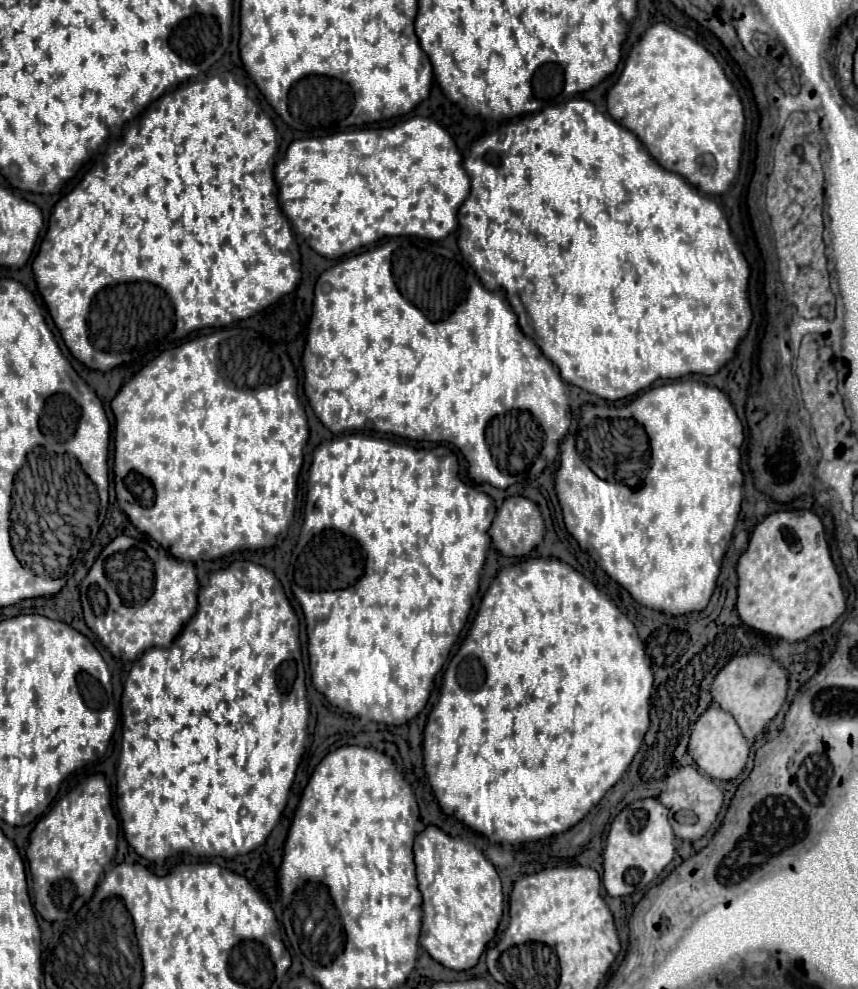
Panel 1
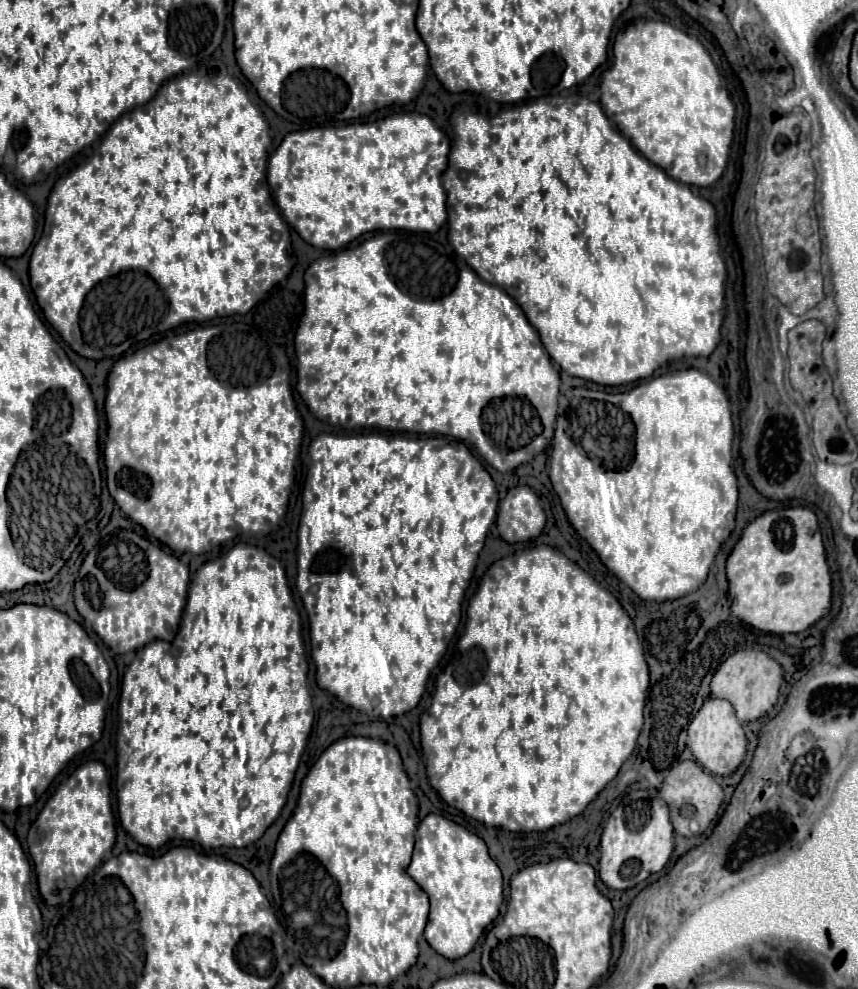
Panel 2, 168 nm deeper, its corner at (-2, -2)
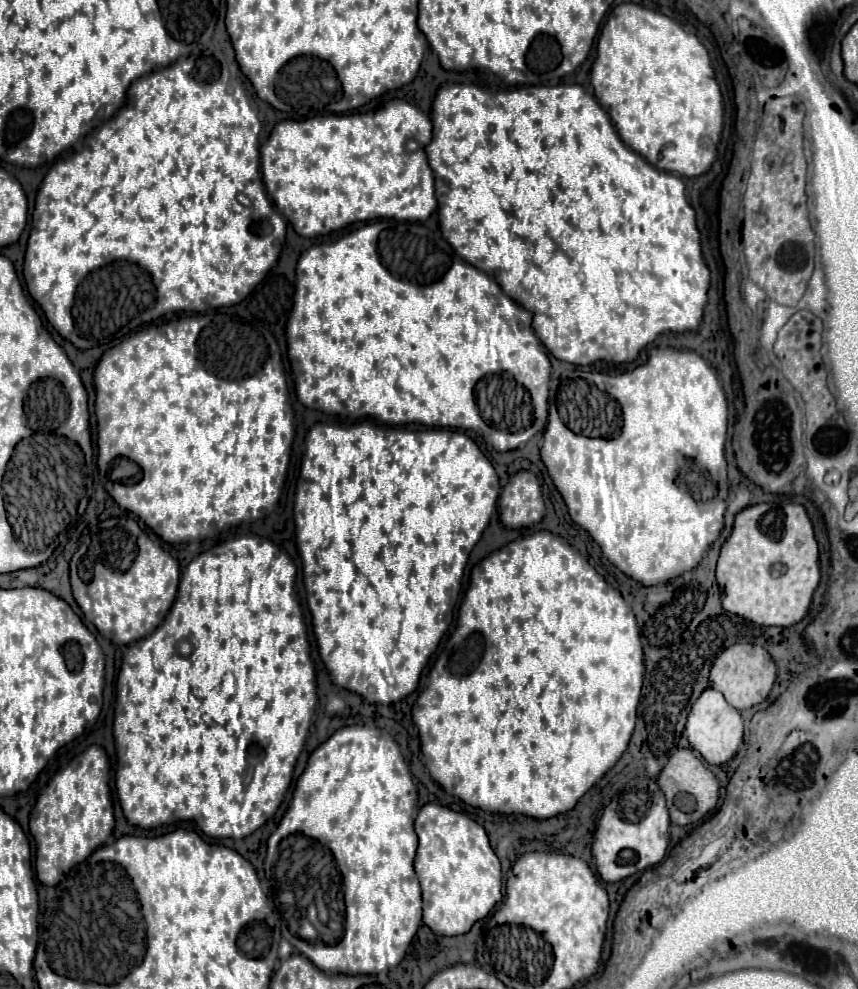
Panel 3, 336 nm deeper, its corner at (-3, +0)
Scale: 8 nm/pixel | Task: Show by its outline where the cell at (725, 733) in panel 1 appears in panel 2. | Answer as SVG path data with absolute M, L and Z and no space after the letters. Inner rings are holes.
M709 697L703 703L701 711L695 715L695 719L689 723L687 733L689 733L687 747L691 749L693 757L713 775L731 775L741 765L741 761L747 753L745 731L743 731L739 719L735 717L735 711L729 701Z

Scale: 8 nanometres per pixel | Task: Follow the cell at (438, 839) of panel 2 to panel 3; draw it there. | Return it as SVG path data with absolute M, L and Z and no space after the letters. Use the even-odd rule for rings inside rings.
M426 803L416 817L416 835L420 839L420 845L414 867L422 887L422 903L424 903L422 921L438 935L462 935L470 931L470 927L478 919L484 919L502 899L500 861L488 843L484 827L478 825L474 819L470 819L466 813L456 813L438 803Z

